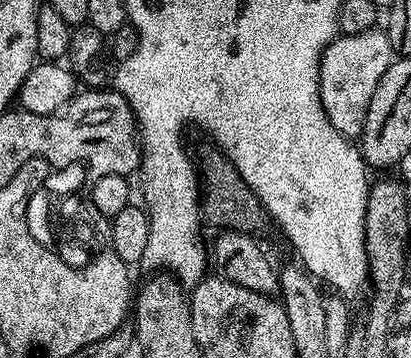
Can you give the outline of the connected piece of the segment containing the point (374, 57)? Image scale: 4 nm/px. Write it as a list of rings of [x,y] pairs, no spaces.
[[[377,32],[338,35],[325,48],[325,54],[321,57],[319,95],[323,103],[323,111],[327,111],[327,119],[331,119],[331,127],[335,127],[335,131],[350,139],[360,138],[365,130],[371,95],[375,95],[375,87],[379,87],[379,79],[383,79],[383,71],[387,71],[387,67],[395,59],[388,32]]]

